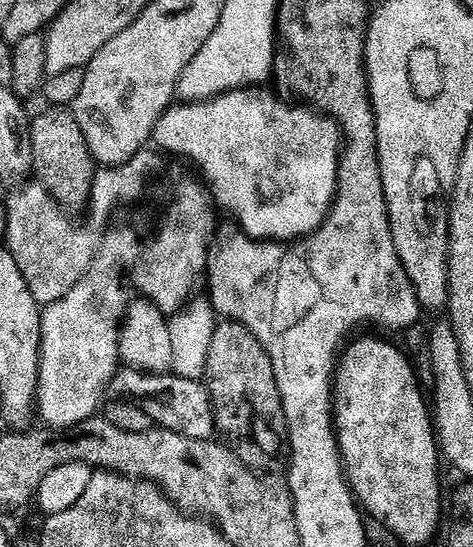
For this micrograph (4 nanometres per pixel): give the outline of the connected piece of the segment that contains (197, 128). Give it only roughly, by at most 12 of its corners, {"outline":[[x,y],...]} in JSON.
{"outline":[[261,86],[177,102],[152,143],[252,240],[317,231],[335,120]]}

